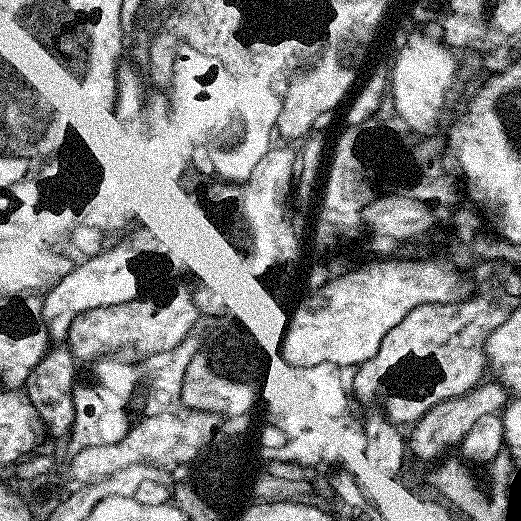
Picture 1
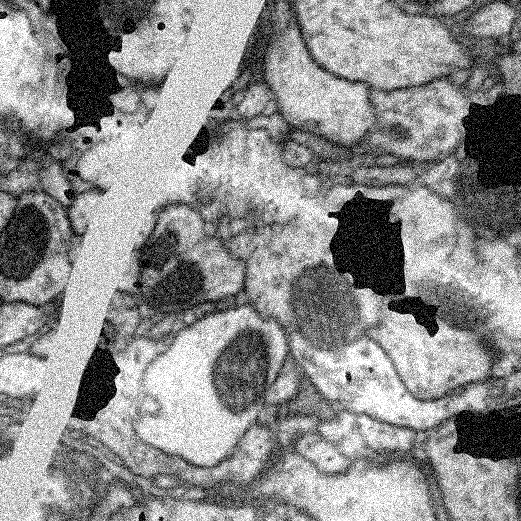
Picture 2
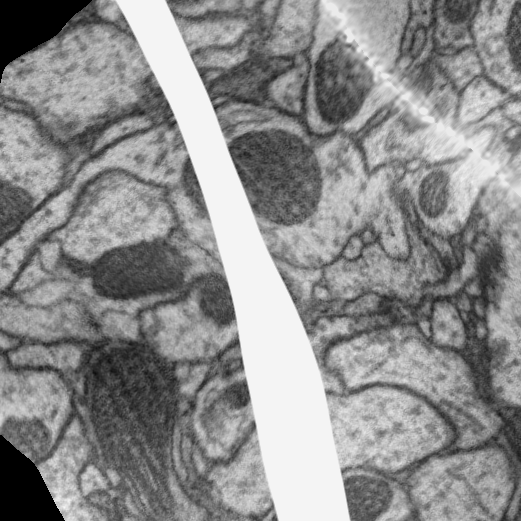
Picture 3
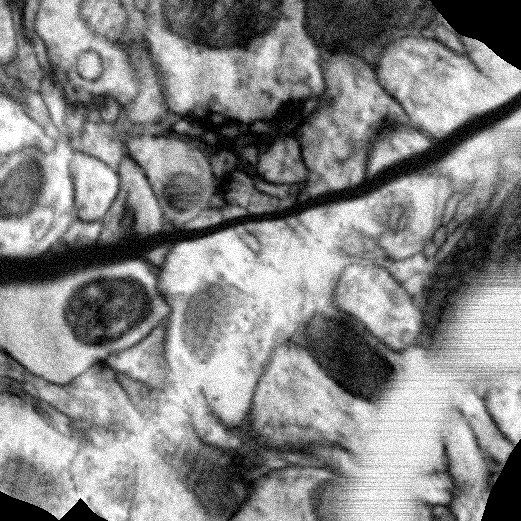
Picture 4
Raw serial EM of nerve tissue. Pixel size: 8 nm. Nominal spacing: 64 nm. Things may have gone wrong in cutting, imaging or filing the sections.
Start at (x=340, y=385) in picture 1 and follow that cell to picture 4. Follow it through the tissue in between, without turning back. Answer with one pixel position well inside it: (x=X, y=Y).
(x=406, y=213)

